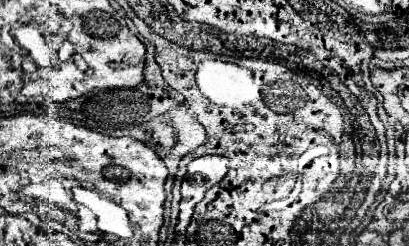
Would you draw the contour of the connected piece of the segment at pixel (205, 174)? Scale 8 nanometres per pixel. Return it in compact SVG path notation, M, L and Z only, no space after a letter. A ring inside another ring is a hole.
M202 156L188 164L186 180L222 180L228 172L228 160L224 156Z

